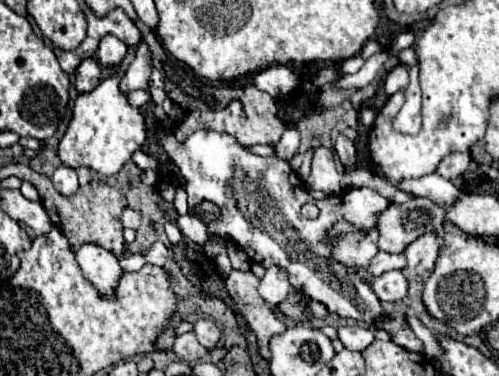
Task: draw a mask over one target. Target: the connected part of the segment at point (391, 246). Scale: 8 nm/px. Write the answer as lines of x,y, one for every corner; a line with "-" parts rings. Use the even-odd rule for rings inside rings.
415,198
405,204
391,204
377,222
379,248
385,252
403,252
407,244
419,236
439,228
445,222
445,208
427,200

